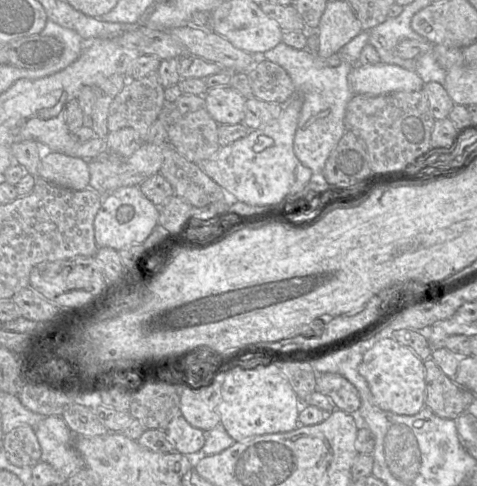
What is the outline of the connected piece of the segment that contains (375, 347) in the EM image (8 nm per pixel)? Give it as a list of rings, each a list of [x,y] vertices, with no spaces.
[[[384,338],[366,345],[358,371],[368,383],[374,402],[381,410],[413,416],[426,407],[424,361],[397,341]]]

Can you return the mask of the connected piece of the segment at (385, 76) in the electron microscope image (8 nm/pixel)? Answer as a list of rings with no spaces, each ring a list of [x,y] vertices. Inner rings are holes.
[[[382,62],[373,66],[355,66],[350,73],[353,94],[379,96],[393,92],[423,90],[425,83],[416,71]]]

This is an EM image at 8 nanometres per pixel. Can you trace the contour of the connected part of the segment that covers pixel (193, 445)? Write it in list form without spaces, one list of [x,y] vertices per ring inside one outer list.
[[[182,415],[175,417],[165,432],[174,450],[183,455],[200,451],[206,442],[206,433],[191,426]]]

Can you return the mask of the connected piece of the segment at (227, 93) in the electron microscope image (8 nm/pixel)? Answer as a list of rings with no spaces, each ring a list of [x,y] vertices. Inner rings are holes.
[[[231,86],[215,87],[204,95],[205,109],[219,125],[244,121],[246,98]]]

